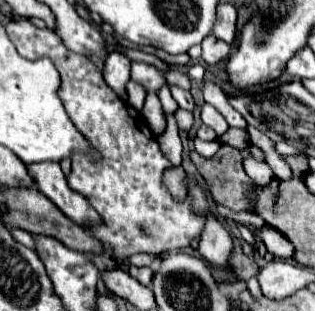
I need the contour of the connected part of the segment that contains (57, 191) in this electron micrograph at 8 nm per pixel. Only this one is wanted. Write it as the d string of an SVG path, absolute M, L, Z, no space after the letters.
M45 161L39 165L33 163L29 165L29 173L35 177L37 189L45 197L49 197L69 219L73 219L79 225L93 225L101 221L101 217L85 201L85 197L69 189L59 163L53 161Z

